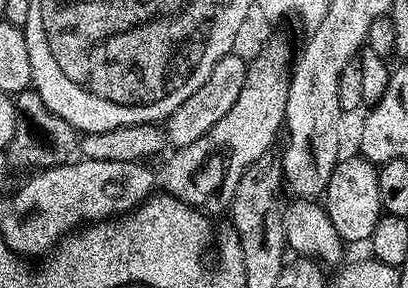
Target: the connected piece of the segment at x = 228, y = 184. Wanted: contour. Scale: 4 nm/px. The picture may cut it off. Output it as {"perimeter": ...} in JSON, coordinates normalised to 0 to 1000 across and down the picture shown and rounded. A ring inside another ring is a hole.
{"perimeter":[[[669,139],[608,226],[600,295],[576,340],[576,368],[507,451],[478,493],[426,524],[424,545],[385,597],[397,670],[466,708],[488,736],[549,740],[576,688],[576,660],[610,583],[642,552],[640,542],[669,497],[681,497],[699,427],[703,313],[713,260],[713,188],[689,139]]]}

